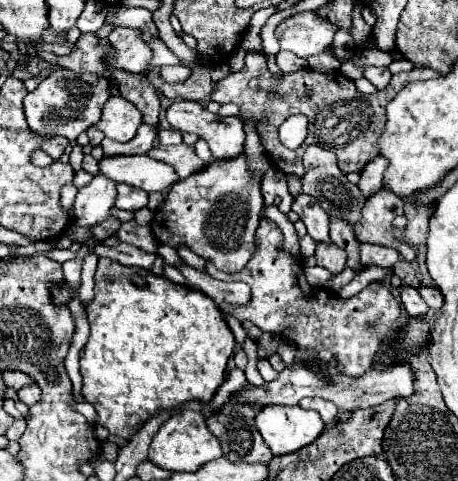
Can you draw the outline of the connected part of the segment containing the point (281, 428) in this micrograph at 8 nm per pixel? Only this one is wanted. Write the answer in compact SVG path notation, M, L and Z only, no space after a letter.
M265 406L255 422L275 456L309 446L325 430L321 416L301 406Z

